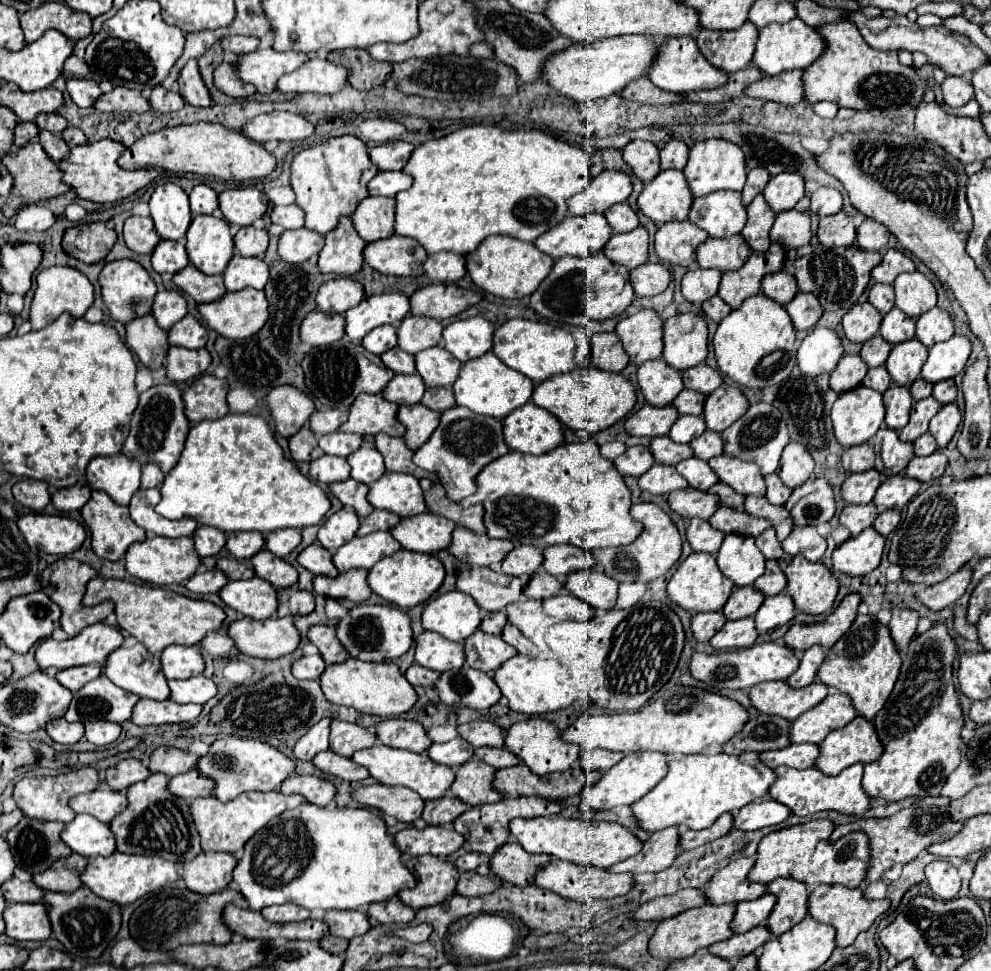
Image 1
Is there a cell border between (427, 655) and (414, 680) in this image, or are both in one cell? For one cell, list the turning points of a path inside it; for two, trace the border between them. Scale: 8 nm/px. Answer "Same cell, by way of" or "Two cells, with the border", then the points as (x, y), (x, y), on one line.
Two cells, with the border (415, 663), (419, 664), (419, 666), (429, 668), (429, 670), (436, 670), (437, 672), (441, 673)

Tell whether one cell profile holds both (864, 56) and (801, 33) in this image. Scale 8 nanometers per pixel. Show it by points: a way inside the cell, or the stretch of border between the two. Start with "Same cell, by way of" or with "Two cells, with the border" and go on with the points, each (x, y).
Two cells, with the border (804, 71), (805, 68), (808, 68), (825, 53), (828, 46), (825, 37), (818, 31), (818, 27)

